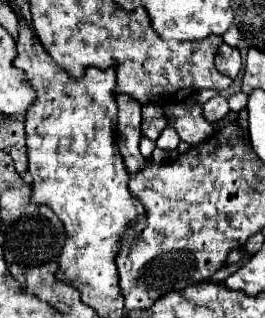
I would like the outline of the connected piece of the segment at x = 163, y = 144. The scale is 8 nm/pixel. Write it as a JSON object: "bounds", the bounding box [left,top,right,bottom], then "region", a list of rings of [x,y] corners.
{"bounds":[157,126,179,150],"region":[[[167,126],[167,128],[161,132],[161,136],[159,136],[159,140],[157,140],[157,146],[163,148],[163,150],[175,150],[175,148],[179,146],[179,136],[177,136],[177,132],[175,132],[171,126]]]}

